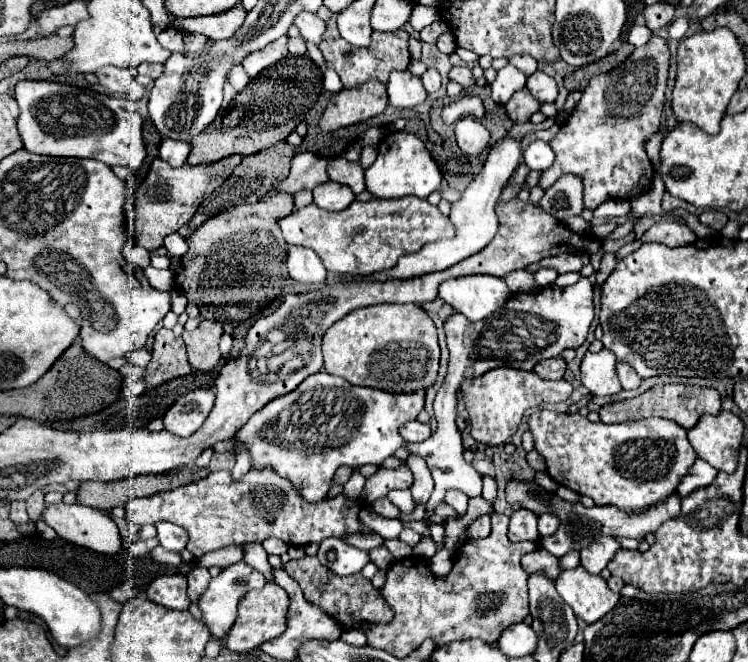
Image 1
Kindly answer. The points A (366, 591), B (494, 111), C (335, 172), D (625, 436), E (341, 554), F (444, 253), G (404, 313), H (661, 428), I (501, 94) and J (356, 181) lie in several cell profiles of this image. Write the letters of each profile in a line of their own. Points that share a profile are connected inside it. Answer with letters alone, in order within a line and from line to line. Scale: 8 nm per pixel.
A
B
C J
D H
E
F
G
I

